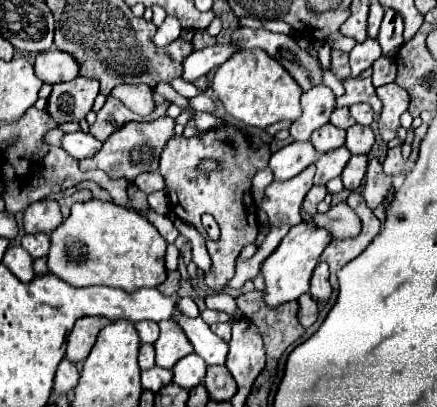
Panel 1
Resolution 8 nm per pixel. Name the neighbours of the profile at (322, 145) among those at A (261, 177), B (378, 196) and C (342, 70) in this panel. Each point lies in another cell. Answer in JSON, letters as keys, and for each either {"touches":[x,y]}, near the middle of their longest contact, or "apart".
{"A":"apart","B":"apart","C":"apart"}

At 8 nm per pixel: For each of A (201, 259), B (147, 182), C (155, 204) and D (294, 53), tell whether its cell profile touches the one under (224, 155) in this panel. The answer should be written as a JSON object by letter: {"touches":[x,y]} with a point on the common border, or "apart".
{"A":{"touches":[203,237]},"B":{"touches":[163,179]},"C":{"touches":[168,199]},"D":"apart"}

